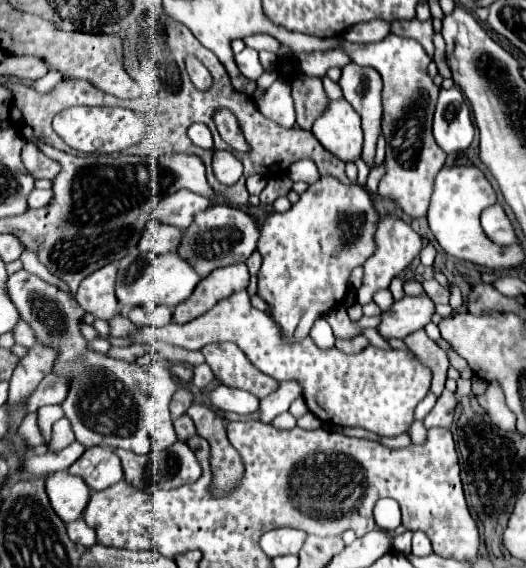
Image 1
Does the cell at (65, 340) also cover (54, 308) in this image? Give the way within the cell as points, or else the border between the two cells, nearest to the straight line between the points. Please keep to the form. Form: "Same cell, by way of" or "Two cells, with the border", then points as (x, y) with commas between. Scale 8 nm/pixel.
Same cell, by way of (59, 324)

